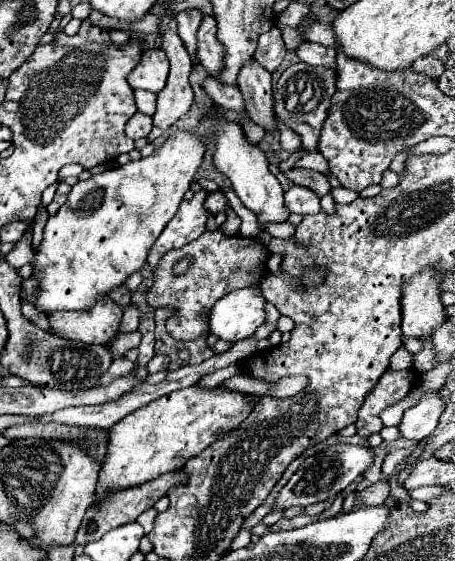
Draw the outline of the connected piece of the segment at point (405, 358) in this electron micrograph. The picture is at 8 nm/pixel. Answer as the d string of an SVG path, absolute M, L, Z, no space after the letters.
M399 347L391 357L391 369L411 369L411 353L405 347Z

